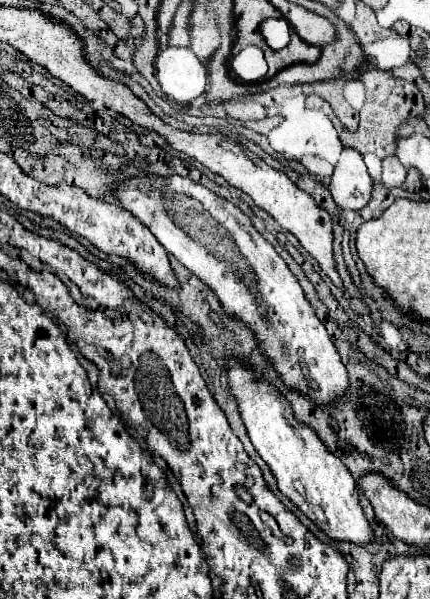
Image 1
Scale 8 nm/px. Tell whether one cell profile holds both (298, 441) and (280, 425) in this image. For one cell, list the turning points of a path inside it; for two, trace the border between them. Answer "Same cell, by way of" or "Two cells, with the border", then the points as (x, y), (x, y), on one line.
Same cell, by way of (289, 434)

